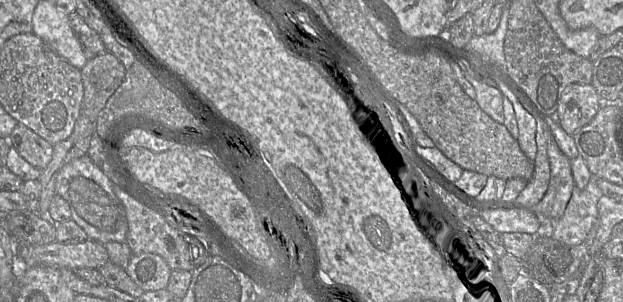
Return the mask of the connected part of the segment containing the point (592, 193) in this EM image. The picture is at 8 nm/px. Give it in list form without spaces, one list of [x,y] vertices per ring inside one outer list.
[[[580,155],[571,160],[571,169],[575,187],[564,215],[558,221],[553,222],[554,232],[552,237],[559,242],[574,247],[586,240],[590,230],[598,219],[598,201],[603,193],[597,185],[597,178],[601,177],[592,175],[584,159]]]

